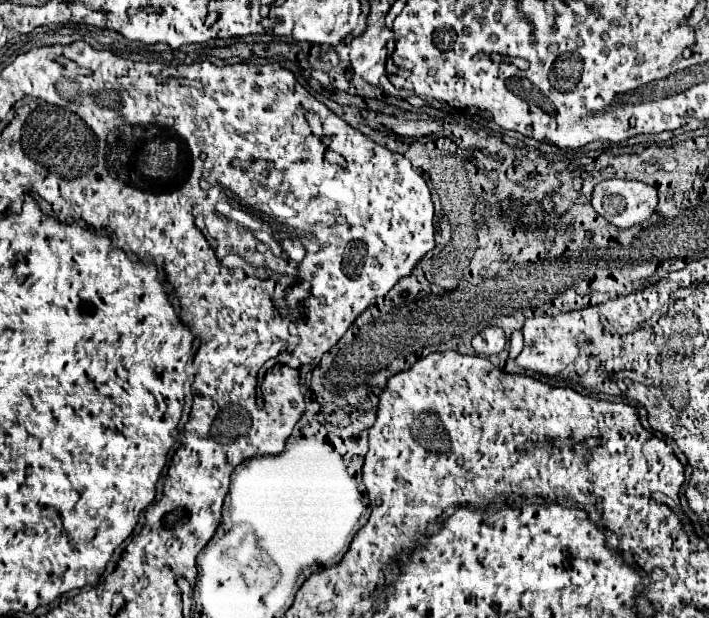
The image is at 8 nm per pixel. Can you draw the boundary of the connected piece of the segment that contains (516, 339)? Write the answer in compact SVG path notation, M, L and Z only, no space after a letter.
M515 330L509 336L509 358L517 358L521 350L523 350L523 336L521 336L521 330Z

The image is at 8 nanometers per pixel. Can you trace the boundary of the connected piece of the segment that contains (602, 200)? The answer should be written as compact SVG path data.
M603 180L593 190L593 208L617 228L647 220L657 206L657 190L633 180Z

